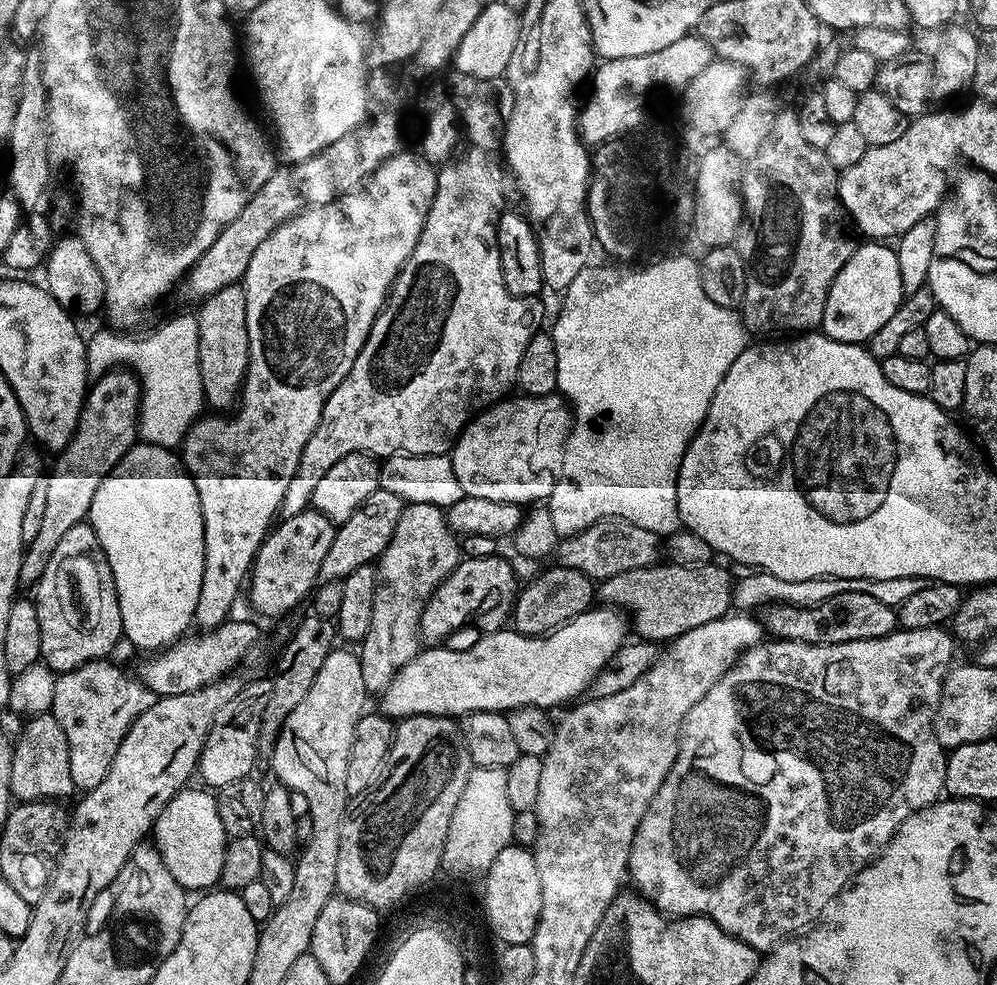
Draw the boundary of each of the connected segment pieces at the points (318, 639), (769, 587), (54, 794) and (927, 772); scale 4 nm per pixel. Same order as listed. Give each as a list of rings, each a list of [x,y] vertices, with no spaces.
[[[315,614],[307,615],[301,618],[300,625],[293,630],[292,637],[285,642],[284,649],[276,660],[276,676],[271,677],[270,706],[260,727],[259,755],[264,758],[271,757],[276,739],[280,737],[281,728],[290,718],[290,714],[294,714],[294,710],[305,700],[310,686],[314,686],[314,678],[318,678],[318,670],[322,670],[326,654],[330,654],[338,644],[338,633],[332,620]]]
[[[759,570],[748,575],[752,576],[744,576],[741,580],[739,577],[734,584],[734,604],[740,610],[752,610],[748,608],[760,610],[769,604],[793,604],[795,608],[805,608],[815,606],[834,594],[846,594],[847,592],[865,592],[873,598],[878,598],[878,602],[899,606],[906,598],[910,598],[910,594],[915,594],[922,586],[922,581],[918,578],[890,578],[889,580],[833,580],[829,578],[806,582],[786,582],[782,578],[774,578],[774,574]]]
[[[51,714],[33,716],[25,723],[20,737],[12,745],[14,763],[10,769],[10,786],[12,795],[17,801],[25,800],[55,800],[67,801],[67,796],[77,791],[74,778],[70,778],[70,746],[66,742],[66,730],[58,722],[58,718]]]
[[[947,627],[927,628],[926,630],[910,630],[909,628],[900,628],[891,632],[888,636],[882,638],[866,638],[858,642],[838,642],[837,644],[807,644],[806,642],[794,642],[793,640],[769,639],[767,642],[756,644],[747,652],[741,654],[740,659],[733,664],[730,670],[726,670],[726,674],[722,674],[722,678],[718,678],[718,682],[714,682],[714,686],[710,686],[710,690],[702,697],[694,706],[694,710],[690,712],[686,722],[684,723],[684,733],[680,736],[680,749],[678,750],[678,758],[674,758],[674,766],[670,766],[670,774],[666,774],[666,778],[662,782],[662,786],[658,786],[658,794],[654,794],[654,798],[648,812],[644,815],[644,821],[640,824],[640,831],[636,833],[634,842],[632,843],[632,853],[628,859],[628,872],[630,880],[633,880],[635,891],[643,896],[645,900],[649,900],[659,912],[664,913],[669,918],[679,918],[682,916],[705,916],[713,920],[719,928],[726,930],[726,934],[730,934],[734,938],[738,938],[742,942],[746,942],[746,946],[750,946],[755,952],[767,954],[781,944],[784,940],[791,940],[793,936],[803,933],[805,930],[813,927],[831,909],[836,903],[841,892],[855,881],[856,876],[864,868],[865,864],[872,863],[877,856],[883,852],[887,844],[892,841],[894,834],[900,829],[902,824],[906,822],[916,812],[928,808],[941,799],[944,792],[944,779],[946,778],[946,762],[948,757],[946,749],[938,742],[938,734],[936,733],[936,715],[940,712],[940,699],[944,693],[944,679],[947,678],[950,669],[953,667],[952,661],[952,644],[954,645],[954,636]]]

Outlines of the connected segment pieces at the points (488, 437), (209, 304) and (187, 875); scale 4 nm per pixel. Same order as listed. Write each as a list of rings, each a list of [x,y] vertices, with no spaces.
[[[516,394],[476,413],[450,453],[464,495],[521,506],[547,501],[560,477],[569,431],[570,408],[560,394]]]
[[[240,284],[226,286],[203,297],[201,304],[204,305],[200,312],[195,313],[195,317],[198,322],[198,370],[204,387],[204,398],[209,409],[228,410],[237,403],[244,376],[248,373],[246,298],[243,287]]]
[[[192,787],[181,788],[170,802],[166,802],[156,819],[154,843],[174,879],[189,893],[200,894],[220,884],[230,837],[222,826],[222,818],[218,818],[215,795],[203,787]]]

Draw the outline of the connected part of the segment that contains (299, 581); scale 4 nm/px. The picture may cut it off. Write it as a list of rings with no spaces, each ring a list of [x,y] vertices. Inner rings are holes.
[[[315,510],[283,517],[264,537],[252,560],[252,571],[246,581],[246,600],[248,596],[249,602],[264,616],[284,616],[303,600],[305,603],[320,580],[322,562],[326,562],[336,530],[332,520]]]

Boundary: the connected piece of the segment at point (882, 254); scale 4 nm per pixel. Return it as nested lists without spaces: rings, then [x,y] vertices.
[[[884,242],[864,243],[868,244],[861,243],[854,250],[854,254],[850,254],[846,266],[842,266],[842,270],[838,270],[838,274],[830,286],[830,294],[826,298],[822,332],[831,340],[863,345],[871,336],[878,334],[878,330],[882,330],[882,326],[886,326],[886,321],[894,315],[894,310],[898,310],[898,306],[906,299],[902,290],[902,274],[898,270],[895,247]]]

